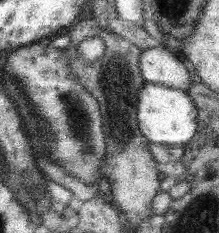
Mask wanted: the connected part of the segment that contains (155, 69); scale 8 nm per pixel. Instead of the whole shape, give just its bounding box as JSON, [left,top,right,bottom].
[141,46,199,91]

